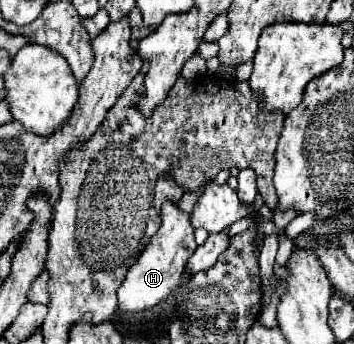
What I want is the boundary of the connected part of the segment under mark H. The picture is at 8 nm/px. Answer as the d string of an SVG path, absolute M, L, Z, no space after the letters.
M165 203L161 209L161 227L155 237L151 237L147 249L141 253L141 257L131 265L127 271L125 281L121 283L117 295L119 295L119 311L123 313L139 313L145 309L155 307L159 301L163 301L179 283L185 271L185 265L195 253L195 237L193 227L189 223L189 213L183 213L175 203Z

